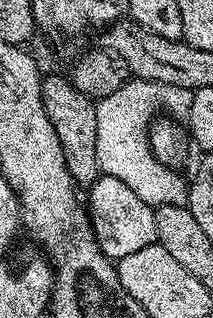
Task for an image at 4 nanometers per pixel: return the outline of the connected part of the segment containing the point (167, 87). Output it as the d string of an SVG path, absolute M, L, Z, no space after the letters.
M133 78L125 82L119 92L111 92L111 96L100 99L96 103L95 136L98 171L115 176L115 180L123 180L123 184L127 184L127 188L131 188L131 192L135 192L139 200L151 207L186 205L189 201L189 182L181 179L174 167L165 166L154 156L153 149L149 147L149 127L158 117L157 109L168 112L174 119L184 119L191 108L192 99L192 90L162 82L148 82L142 78Z

